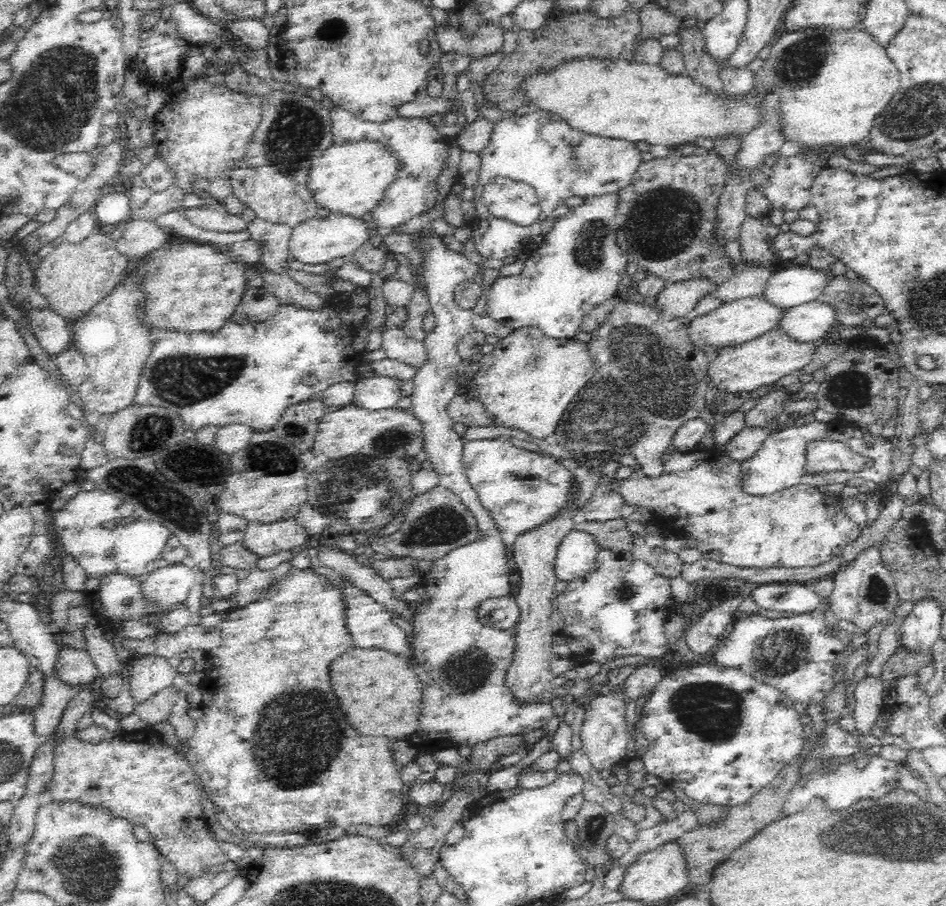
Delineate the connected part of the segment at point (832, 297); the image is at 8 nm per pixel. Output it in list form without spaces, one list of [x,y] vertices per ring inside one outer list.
[[[831,276],[815,301],[829,304],[834,309],[836,322],[850,327],[861,326],[864,320],[876,319],[885,313],[878,293],[860,278]]]

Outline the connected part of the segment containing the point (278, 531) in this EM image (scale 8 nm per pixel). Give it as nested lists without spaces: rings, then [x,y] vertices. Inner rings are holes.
[[[292,517],[277,520],[272,524],[248,523],[241,543],[260,559],[282,550],[297,551],[313,541],[314,536],[310,536],[310,533],[297,523],[295,517]]]

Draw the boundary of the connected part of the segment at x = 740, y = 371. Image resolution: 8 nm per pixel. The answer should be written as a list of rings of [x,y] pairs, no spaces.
[[[778,328],[750,340],[741,346],[730,347],[719,352],[718,356],[708,364],[707,378],[710,386],[714,386],[724,394],[752,392],[762,386],[778,383],[782,376],[804,369],[811,362],[818,343],[798,343],[784,337]]]

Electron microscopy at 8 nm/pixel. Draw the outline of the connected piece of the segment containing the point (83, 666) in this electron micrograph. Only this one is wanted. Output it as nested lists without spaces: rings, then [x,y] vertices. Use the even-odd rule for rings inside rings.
[[[70,647],[58,651],[54,673],[59,682],[79,687],[97,685],[102,677],[91,656],[84,649]]]

